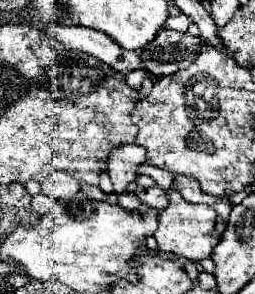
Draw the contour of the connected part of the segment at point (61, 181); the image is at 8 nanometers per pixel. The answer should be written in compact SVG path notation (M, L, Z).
M66 171L52 173L40 185L42 185L42 193L50 199L72 199L80 191L80 181L68 175Z

